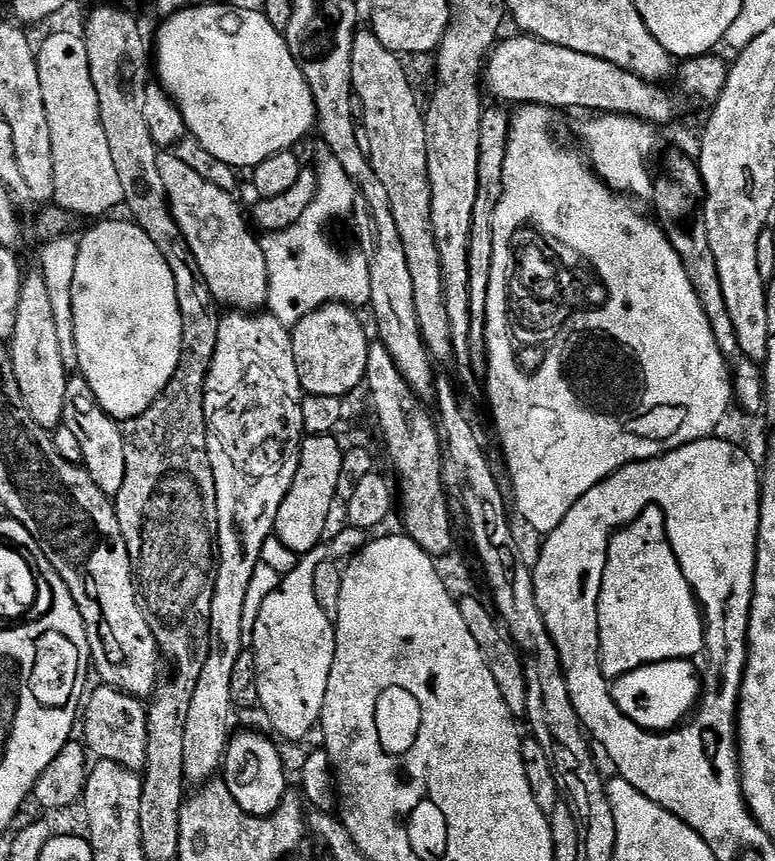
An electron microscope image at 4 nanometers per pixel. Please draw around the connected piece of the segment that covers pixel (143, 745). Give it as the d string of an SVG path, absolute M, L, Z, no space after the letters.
M99 686L92 692L92 697L88 700L88 709L82 712L82 728L84 724L83 743L87 751L93 757L109 760L115 764L120 764L124 768L140 770L147 762L147 742L148 742L148 708L145 707L137 697L128 696L124 692L119 692L116 688Z

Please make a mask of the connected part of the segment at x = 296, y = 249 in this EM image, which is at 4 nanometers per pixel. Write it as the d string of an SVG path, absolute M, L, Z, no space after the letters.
M324 154L317 164L316 193L314 202L306 206L302 218L294 226L286 226L281 232L270 232L259 237L262 254L266 254L266 266L270 274L267 311L282 326L293 329L300 319L324 304L367 305L370 301L370 270L368 257L353 250L347 256L332 245L328 227L343 216L351 217L356 210L356 187L350 182L350 174L342 162L331 154Z

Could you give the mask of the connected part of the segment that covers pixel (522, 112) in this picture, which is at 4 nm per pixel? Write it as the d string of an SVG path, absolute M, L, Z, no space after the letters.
M522 104L519 105L511 113L512 125L510 126L510 134L508 135L508 145L506 146L506 166L502 170L502 186L504 187L504 193L502 198L498 202L496 209L500 211L500 228L516 228L510 236L510 254L512 254L512 272L516 272L516 313L523 317L525 314L552 314L552 306L554 302L558 300L550 300L550 297L556 296L556 298L580 298L580 300L606 300L606 308L602 308L602 312L592 315L587 320L587 328L592 330L600 330L600 332L586 332L584 330L578 330L574 334L566 334L561 340L558 341L556 350L553 350L551 356L548 357L548 364L544 364L544 372L540 372L540 376L536 376L536 380L524 380L524 376L520 376L520 372L516 372L516 364L512 364L512 348L508 348L508 340L492 340L492 344L486 349L486 377L488 376L488 404L492 407L492 420L496 423L496 432L500 435L500 448L502 453L502 459L508 466L508 476L512 480L512 495L511 499L516 500L516 508L520 511L520 516L533 528L534 531L540 532L539 534L547 534L553 532L559 524L562 522L562 518L566 518L566 514L570 514L570 506L574 506L574 502L578 502L578 498L582 498L582 494L586 494L594 486L598 486L608 476L613 476L619 468L624 468L627 464L635 464L638 460L649 460L655 456L661 456L664 452L669 452L675 448L681 448L686 446L690 442L695 440L707 440L713 435L712 432L720 423L724 420L724 415L728 412L728 407L733 407L734 393L732 390L732 377L730 375L729 361L722 354L722 350L718 346L718 342L714 338L714 330L710 326L710 318L706 318L706 310L702 310L702 302L698 298L698 294L694 290L692 285L692 279L690 274L686 270L686 266L682 262L682 258L678 256L678 250L674 250L672 243L668 241L668 233L655 219L647 220L644 217L644 212L640 208L636 208L637 201L629 198L627 195L614 192L595 172L592 171L587 159L579 151L571 152L568 148L560 148L560 144L551 136L552 124L548 121L550 116L549 109L543 108L540 104Z

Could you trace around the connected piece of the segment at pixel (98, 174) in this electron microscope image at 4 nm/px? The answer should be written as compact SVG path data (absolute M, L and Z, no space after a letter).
M83 35L76 36L48 36L41 44L38 44L36 54L36 65L38 66L38 82L42 86L42 102L46 106L48 125L52 135L52 161L54 162L54 182L52 183L52 195L55 203L69 214L77 212L80 216L96 216L92 218L104 218L109 215L111 208L120 208L124 202L122 185L118 173L114 171L114 157L110 154L110 145L106 143L106 130L102 130L102 118L98 110L98 94L94 90L94 82L90 78L90 58L86 58L86 42Z

